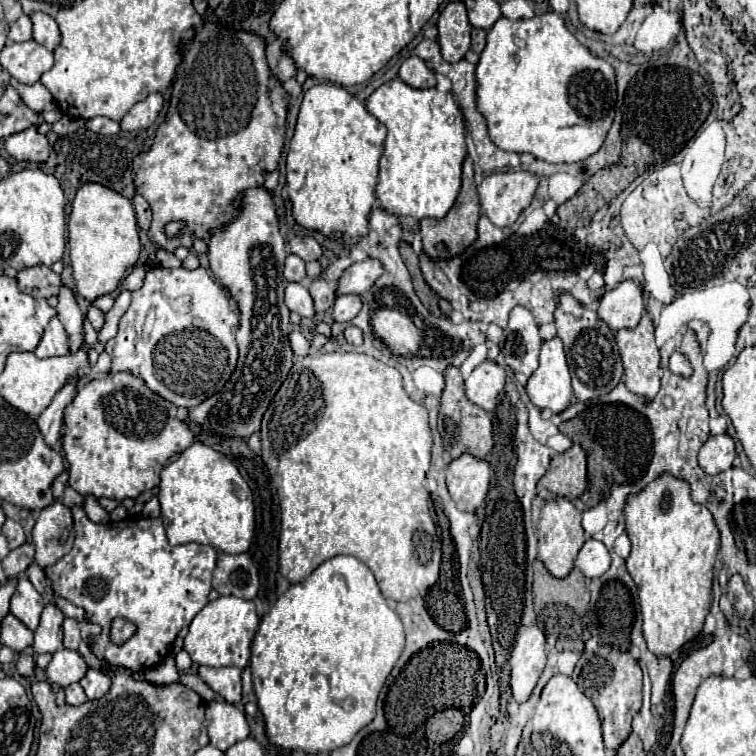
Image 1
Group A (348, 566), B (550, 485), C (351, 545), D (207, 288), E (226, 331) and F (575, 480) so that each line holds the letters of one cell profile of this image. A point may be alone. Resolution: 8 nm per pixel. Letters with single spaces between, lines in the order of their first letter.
A
B F
C
D E

